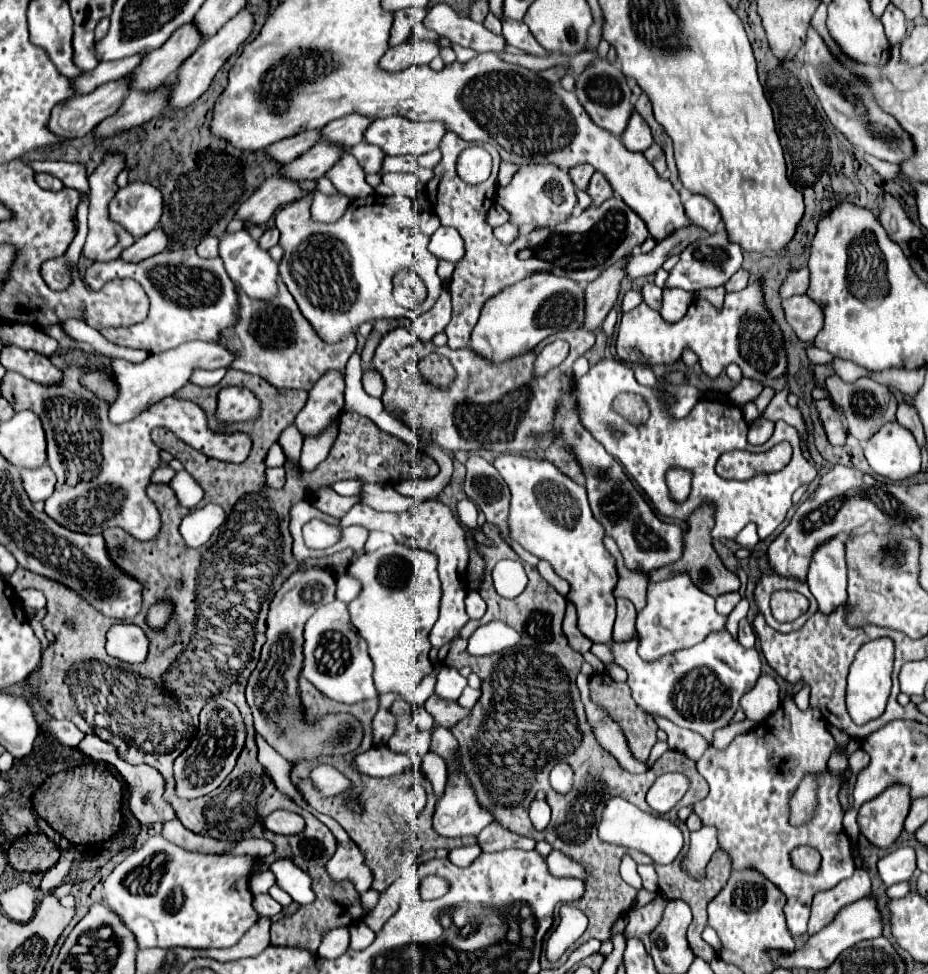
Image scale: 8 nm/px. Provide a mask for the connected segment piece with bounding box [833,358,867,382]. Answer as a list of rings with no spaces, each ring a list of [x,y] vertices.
[[[835,360],[833,362],[833,368],[835,368],[835,372],[845,380],[845,382],[853,382],[853,380],[857,380],[857,378],[861,378],[861,376],[867,376],[867,372],[863,370],[863,368],[859,368],[857,364],[853,364],[853,362],[849,362],[849,360]]]

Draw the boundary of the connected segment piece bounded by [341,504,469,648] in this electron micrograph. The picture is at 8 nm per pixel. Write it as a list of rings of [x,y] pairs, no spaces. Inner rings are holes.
[[[365,504],[353,506],[343,518],[341,524],[351,526],[351,524],[361,524],[367,530],[387,530],[395,536],[397,542],[405,542],[411,548],[419,550],[429,550],[435,552],[439,558],[439,578],[443,584],[443,598],[441,598],[441,614],[435,626],[429,632],[429,642],[433,648],[441,648],[443,644],[451,642],[455,636],[459,636],[459,630],[467,624],[469,616],[465,612],[465,596],[467,596],[467,582],[465,582],[465,568],[469,562],[469,546],[467,546],[467,530],[465,526],[457,520],[453,512],[431,512],[431,510],[409,510],[403,514],[387,514],[387,512],[377,512]]]

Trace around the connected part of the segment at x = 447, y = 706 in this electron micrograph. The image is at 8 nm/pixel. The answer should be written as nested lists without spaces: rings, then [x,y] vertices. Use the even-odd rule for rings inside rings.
[[[435,694],[427,700],[427,712],[433,716],[437,726],[443,726],[443,728],[449,728],[449,730],[471,714],[469,708],[463,708],[457,702],[441,700]]]

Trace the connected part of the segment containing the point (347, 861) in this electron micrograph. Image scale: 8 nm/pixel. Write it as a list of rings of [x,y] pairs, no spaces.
[[[313,812],[313,814],[333,832],[337,840],[337,850],[333,858],[327,862],[327,874],[331,876],[333,882],[349,880],[359,894],[365,894],[371,886],[371,870],[363,864],[363,854],[353,844],[349,834],[333,818],[321,812]]]

